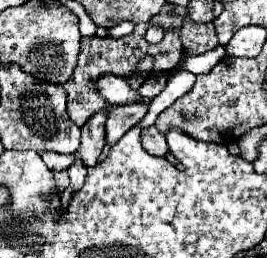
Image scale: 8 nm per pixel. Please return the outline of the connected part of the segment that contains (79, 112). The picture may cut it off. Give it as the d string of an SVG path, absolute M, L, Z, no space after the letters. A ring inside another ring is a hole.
M141 22L141 24L135 26L135 30L131 32L131 36L123 36L119 40L99 38L99 36L83 38L81 40L79 64L77 64L73 76L69 78L69 82L63 86L65 92L67 92L67 114L69 114L69 118L77 126L83 126L93 116L93 112L99 112L101 108L107 106L105 98L95 90L95 80L99 76L103 76L103 74L115 74L115 76L121 76L121 78L133 76L137 60L141 60L141 54L149 52L149 48L151 48L151 44L145 42L145 38L143 38L147 28L147 23ZM103 40L105 40L105 48L103 48Z

